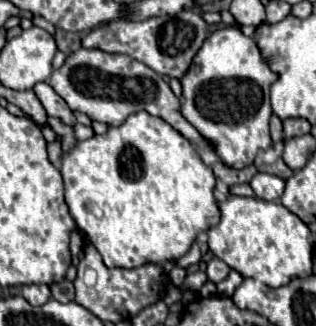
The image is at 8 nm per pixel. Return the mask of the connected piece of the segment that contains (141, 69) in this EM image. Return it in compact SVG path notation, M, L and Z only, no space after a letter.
M80 48L74 54L70 54L60 70L52 72L50 86L64 98L64 102L70 106L70 110L78 110L88 114L92 120L120 126L128 114L146 110L152 116L160 116L166 120L172 128L176 128L184 138L196 142L202 148L208 148L210 144L200 138L198 130L184 120L184 116L178 112L180 100L170 90L168 82L142 62L134 60L126 54L110 54L102 50L88 50Z

